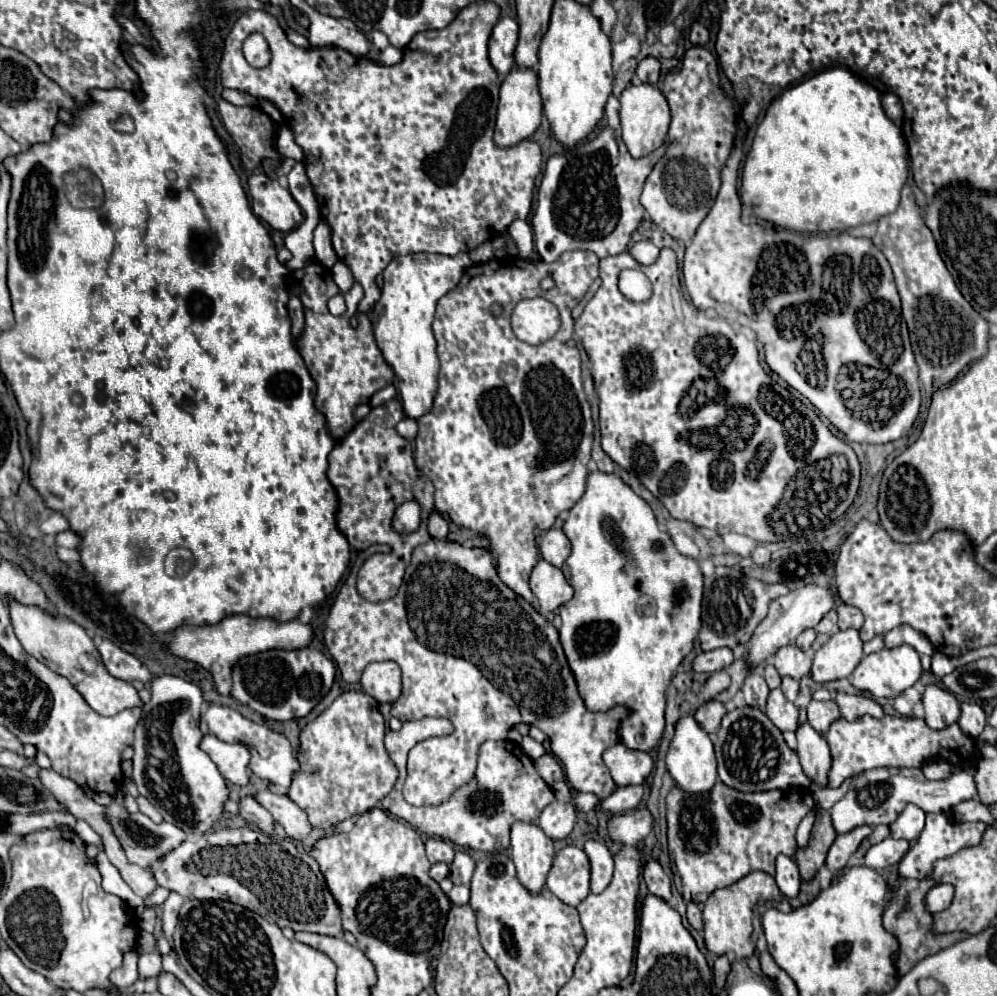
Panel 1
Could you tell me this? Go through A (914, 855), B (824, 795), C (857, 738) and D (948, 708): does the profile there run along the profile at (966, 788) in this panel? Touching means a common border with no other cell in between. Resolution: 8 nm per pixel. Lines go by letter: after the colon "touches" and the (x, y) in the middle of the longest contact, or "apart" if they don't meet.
A: touches (937, 813)
B: touches (843, 796)
C: touches (887, 767)
D: apart

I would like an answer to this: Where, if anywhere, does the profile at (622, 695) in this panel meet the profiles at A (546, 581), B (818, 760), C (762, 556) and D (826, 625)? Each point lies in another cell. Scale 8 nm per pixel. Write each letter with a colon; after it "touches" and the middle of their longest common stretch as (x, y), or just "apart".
A: touches (572, 595)
B: apart
C: apart
D: apart

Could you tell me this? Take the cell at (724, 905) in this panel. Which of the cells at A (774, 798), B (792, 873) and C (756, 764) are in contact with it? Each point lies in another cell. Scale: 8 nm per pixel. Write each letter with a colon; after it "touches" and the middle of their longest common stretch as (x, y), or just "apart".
A: touches (738, 880)
B: touches (777, 886)
C: apart

